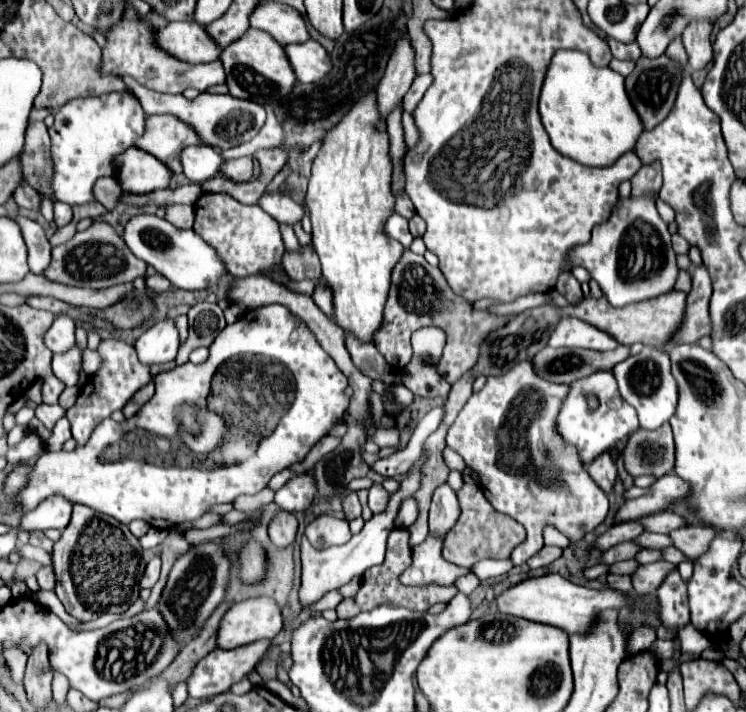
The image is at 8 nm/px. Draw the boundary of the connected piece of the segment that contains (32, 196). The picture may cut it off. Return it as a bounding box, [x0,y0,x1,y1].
[14,185,42,211]

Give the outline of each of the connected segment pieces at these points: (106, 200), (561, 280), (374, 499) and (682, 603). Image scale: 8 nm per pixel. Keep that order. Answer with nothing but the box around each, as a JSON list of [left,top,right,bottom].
[[94,177,122,211],[556,273,582,303],[370,483,390,513],[658,571,690,627]]

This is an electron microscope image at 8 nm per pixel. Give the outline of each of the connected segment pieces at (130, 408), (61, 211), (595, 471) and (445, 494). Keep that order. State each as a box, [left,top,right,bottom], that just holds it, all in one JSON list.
[[122,383,154,417],[54,203,72,227],[586,451,616,493],[430,485,460,539]]

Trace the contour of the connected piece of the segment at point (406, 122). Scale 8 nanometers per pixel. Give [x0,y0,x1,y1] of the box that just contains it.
[402,113,418,147]

